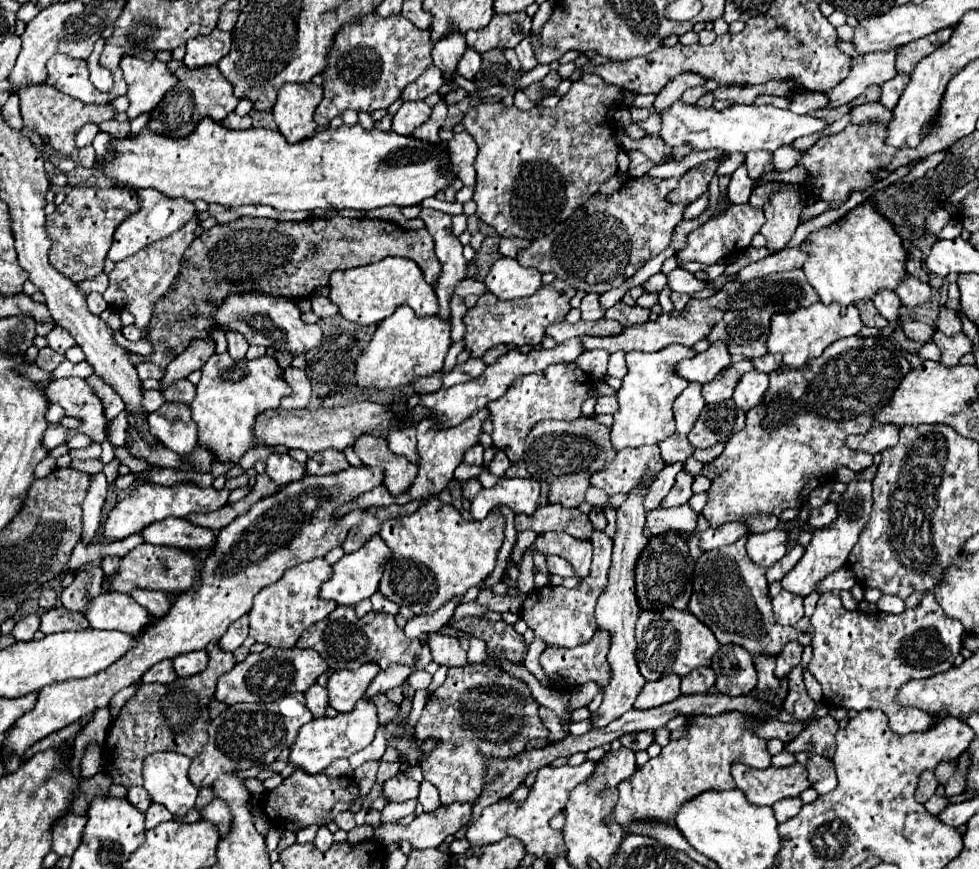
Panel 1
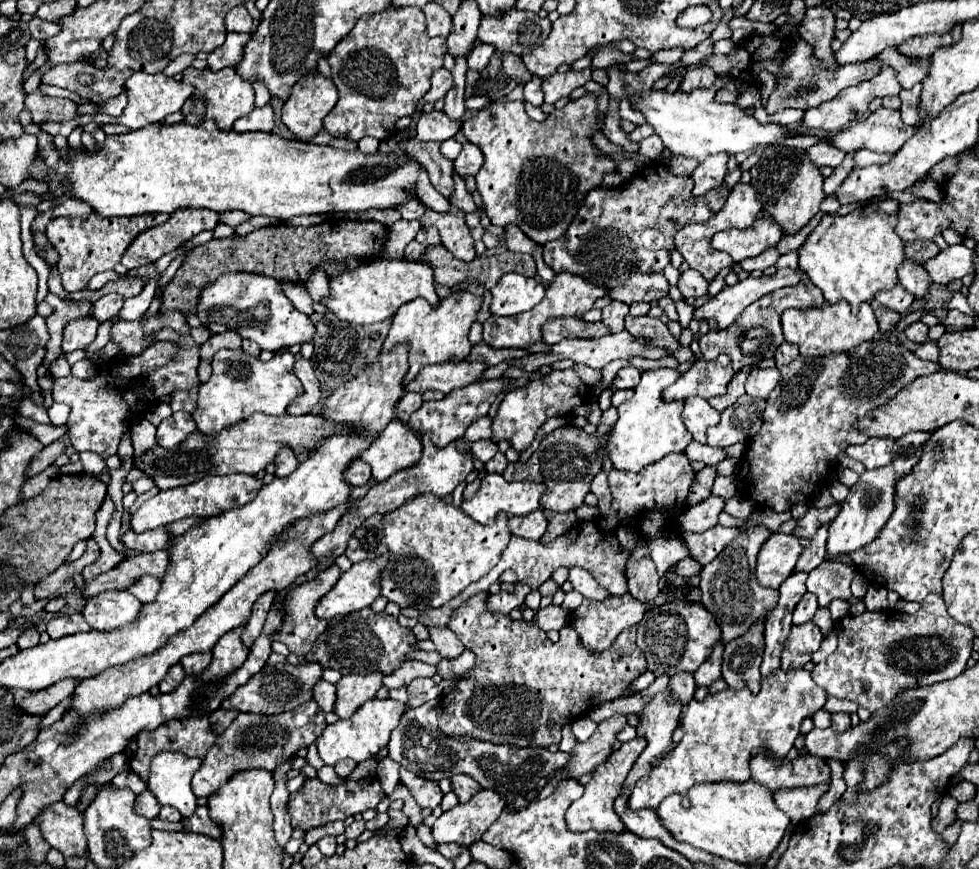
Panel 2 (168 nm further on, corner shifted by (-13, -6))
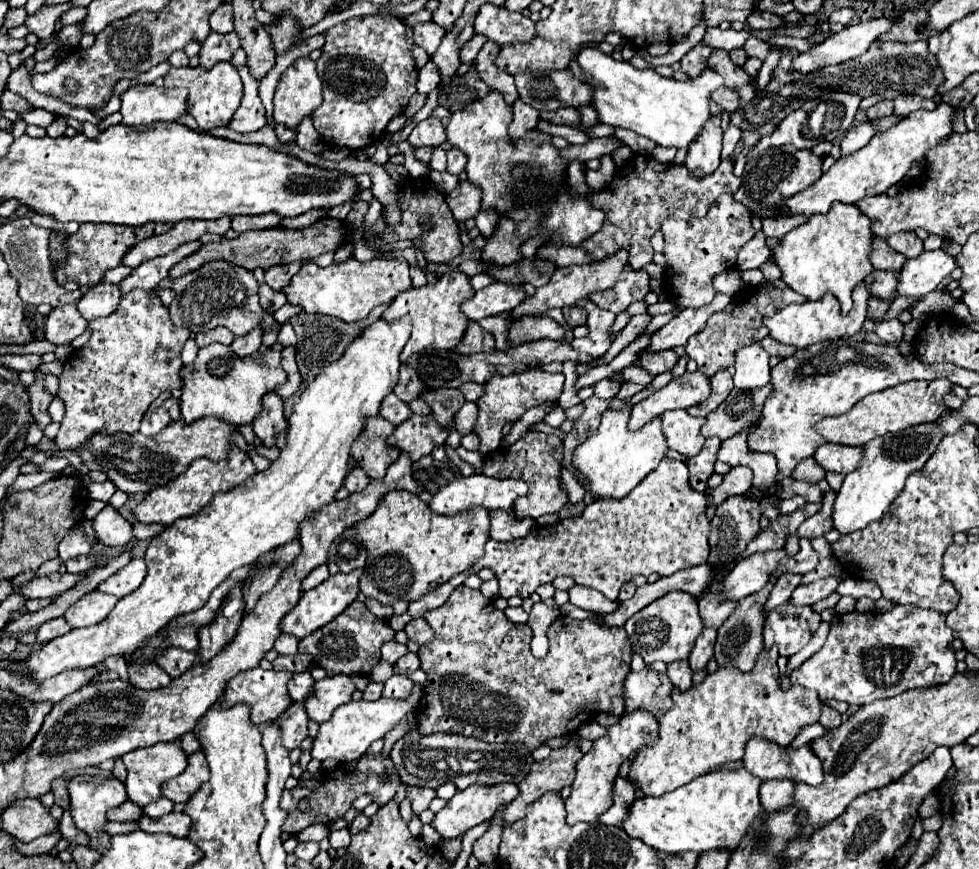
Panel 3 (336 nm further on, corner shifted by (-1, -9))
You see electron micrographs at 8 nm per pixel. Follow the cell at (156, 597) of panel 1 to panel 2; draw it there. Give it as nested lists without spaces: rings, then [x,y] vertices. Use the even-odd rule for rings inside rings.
[[[143,576],[141,580],[137,580],[129,592],[133,592],[143,604],[151,604],[155,598],[157,598],[157,592],[161,588],[161,582],[153,576]]]

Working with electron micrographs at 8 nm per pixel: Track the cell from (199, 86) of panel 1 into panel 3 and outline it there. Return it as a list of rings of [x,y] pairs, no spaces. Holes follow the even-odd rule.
[[[217,63],[209,71],[205,71],[201,65],[181,67],[181,69],[171,67],[169,73],[165,75],[165,85],[167,83],[169,83],[169,87],[187,87],[189,89],[189,111],[197,119],[199,129],[203,129],[203,131],[227,125],[243,97],[241,77],[231,63]]]

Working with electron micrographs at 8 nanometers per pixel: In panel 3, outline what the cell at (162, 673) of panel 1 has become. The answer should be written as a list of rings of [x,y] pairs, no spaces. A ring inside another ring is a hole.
[[[149,663],[149,667],[145,667],[145,671],[133,671],[133,667],[127,667],[129,671],[129,681],[131,685],[139,687],[139,689],[159,689],[159,687],[167,687],[171,677],[165,675],[165,671],[157,665],[157,663]]]

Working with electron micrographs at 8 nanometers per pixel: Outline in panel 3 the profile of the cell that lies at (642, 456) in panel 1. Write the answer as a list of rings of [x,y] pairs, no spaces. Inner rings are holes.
[[[665,457],[659,463],[659,467],[653,469],[625,499],[595,499],[591,505],[583,509],[581,515],[573,519],[557,521],[551,527],[535,527],[523,539],[505,541],[505,543],[489,539],[489,543],[485,545],[485,555],[471,569],[452,577],[418,601],[411,602],[408,611],[411,617],[423,617],[425,611],[443,605],[455,587],[462,585],[469,575],[476,574],[483,567],[489,567],[499,579],[499,589],[503,599],[509,599],[513,595],[529,597],[539,585],[551,583],[557,575],[569,575],[575,579],[577,585],[597,589],[607,599],[617,599],[621,585],[635,575],[649,577],[651,573],[657,573],[665,577],[679,569],[707,563],[709,557],[707,537],[711,531],[711,523],[705,515],[705,501],[707,499],[703,493],[697,493],[693,491],[693,487],[689,487],[687,465],[683,461],[673,461]]]

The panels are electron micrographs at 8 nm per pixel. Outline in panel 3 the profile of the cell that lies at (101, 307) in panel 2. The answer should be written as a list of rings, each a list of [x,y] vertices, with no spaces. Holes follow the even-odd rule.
[[[101,281],[81,297],[77,309],[87,321],[91,321],[97,317],[107,317],[113,311],[117,311],[119,301],[121,301],[121,287]]]

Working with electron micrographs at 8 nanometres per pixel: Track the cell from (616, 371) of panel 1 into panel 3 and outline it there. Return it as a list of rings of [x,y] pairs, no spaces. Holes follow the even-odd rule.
[[[601,379],[597,385],[595,385],[595,397],[599,399],[613,399],[617,393],[619,393],[619,387],[621,383],[619,381],[611,381],[611,379]]]

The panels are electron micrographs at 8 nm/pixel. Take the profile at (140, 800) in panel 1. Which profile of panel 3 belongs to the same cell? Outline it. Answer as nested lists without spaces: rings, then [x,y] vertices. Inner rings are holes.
[[[125,801],[119,807],[113,807],[113,811],[107,811],[109,821],[135,821],[141,815],[141,807],[133,801]]]

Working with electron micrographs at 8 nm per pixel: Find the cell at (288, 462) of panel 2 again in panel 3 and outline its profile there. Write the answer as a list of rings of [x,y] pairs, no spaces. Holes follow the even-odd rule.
[[[271,391],[261,399],[261,411],[257,419],[253,419],[253,431],[263,441],[265,447],[273,447],[275,435],[279,431],[287,431],[287,419],[283,415],[283,399]]]

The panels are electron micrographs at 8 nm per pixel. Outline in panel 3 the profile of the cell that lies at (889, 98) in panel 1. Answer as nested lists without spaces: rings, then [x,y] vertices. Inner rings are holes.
[[[899,95],[895,99],[895,115],[899,115],[899,117],[907,117],[909,113],[913,113],[917,109],[933,111],[933,107],[937,107],[937,103],[933,99],[923,99],[919,95]]]

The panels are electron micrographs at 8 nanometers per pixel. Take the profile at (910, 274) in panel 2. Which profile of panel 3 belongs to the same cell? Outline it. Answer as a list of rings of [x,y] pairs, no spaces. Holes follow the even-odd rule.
[[[875,237],[871,243],[871,253],[869,253],[869,261],[873,263],[875,269],[883,269],[883,271],[901,271],[903,263],[905,263],[905,255],[893,251],[885,239]]]

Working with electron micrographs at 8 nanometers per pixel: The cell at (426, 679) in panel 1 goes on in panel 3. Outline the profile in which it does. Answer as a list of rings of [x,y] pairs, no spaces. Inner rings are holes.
[[[391,675],[383,683],[383,697],[393,697],[393,699],[403,699],[409,695],[413,689],[413,681],[405,675]]]

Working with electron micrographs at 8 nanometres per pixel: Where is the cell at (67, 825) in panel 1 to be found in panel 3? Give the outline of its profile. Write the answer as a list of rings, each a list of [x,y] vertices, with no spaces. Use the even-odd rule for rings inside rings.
[[[17,799],[3,811],[1,829],[23,843],[29,843],[57,831],[57,821],[39,799]]]

